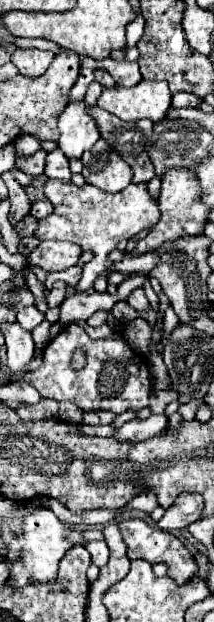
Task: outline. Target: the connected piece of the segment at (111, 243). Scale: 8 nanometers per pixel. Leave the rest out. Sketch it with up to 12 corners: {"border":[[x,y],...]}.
{"border":[[48,180],[54,212],[38,240],[94,254],[76,292],[92,288],[122,238],[152,228],[157,201],[144,184],[110,194]]}

